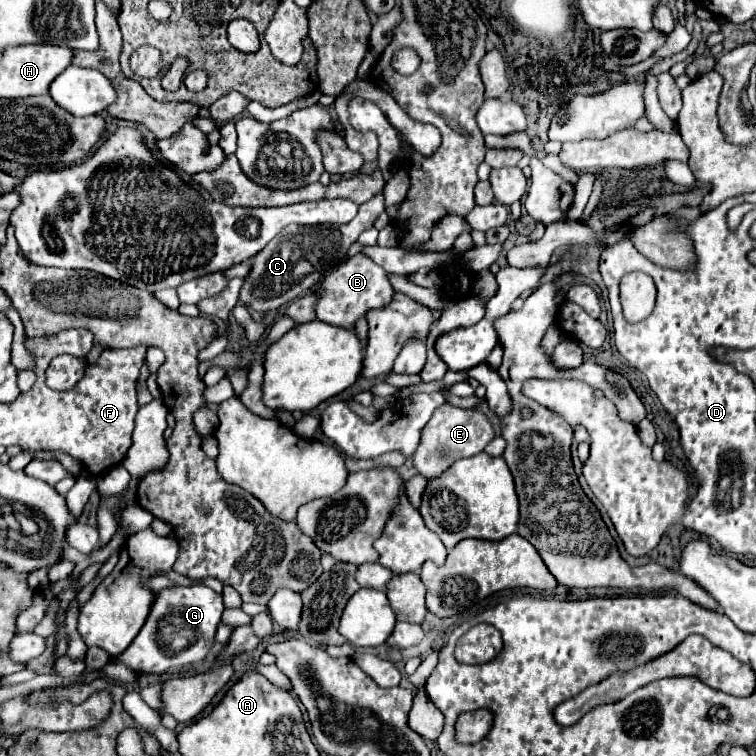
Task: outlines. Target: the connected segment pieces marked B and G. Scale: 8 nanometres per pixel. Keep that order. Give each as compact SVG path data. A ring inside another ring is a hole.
M363 255L349 257L337 269L333 269L323 283L317 287L317 303L315 303L315 319L331 325L339 325L345 329L355 329L357 321L365 317L371 309L385 309L393 301L395 291L387 281L387 273L371 263L371 259Z
M205 585L167 587L155 591L155 601L151 605L145 625L141 627L135 641L127 647L127 651L115 657L113 661L123 661L135 673L149 673L149 675L173 673L175 669L201 663L215 643L215 633L221 621L221 613L223 613L221 595ZM163 651L179 651L179 653L163 655Z

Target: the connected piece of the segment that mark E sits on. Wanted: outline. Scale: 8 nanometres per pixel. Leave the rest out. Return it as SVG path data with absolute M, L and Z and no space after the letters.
M443 405L435 409L431 421L427 427L423 427L423 439L419 443L419 451L415 451L415 469L431 479L435 475L441 475L451 463L463 457L473 457L475 453L481 453L483 447L495 437L495 431L489 423L489 419L477 411L477 409L459 409L453 405Z

